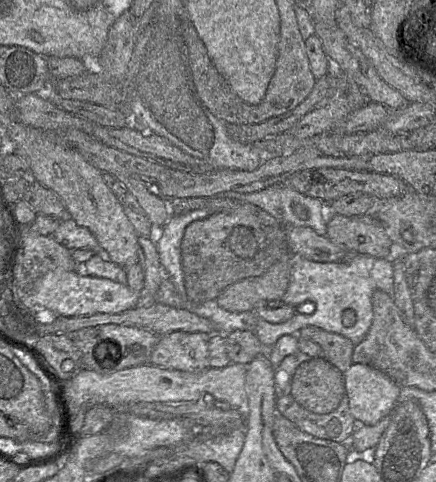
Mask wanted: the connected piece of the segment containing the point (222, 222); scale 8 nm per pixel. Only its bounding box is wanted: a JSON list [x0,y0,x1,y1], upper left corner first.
[181,202,291,302]

